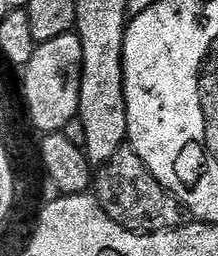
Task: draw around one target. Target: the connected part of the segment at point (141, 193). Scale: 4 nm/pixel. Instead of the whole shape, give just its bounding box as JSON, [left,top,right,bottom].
[95,144,183,234]

